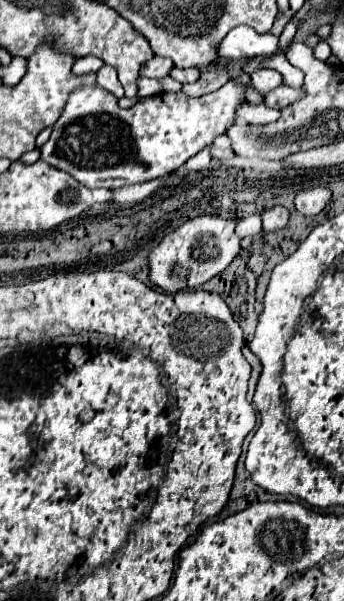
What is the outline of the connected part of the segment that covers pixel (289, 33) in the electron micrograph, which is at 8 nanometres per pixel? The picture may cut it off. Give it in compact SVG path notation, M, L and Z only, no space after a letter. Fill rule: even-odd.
M290 21L284 28L280 39L279 39L279 48L285 50L289 47L289 43L293 40L297 31L297 26Z

